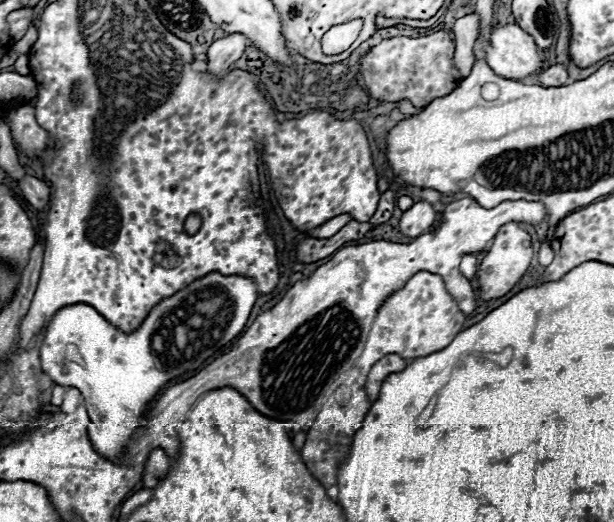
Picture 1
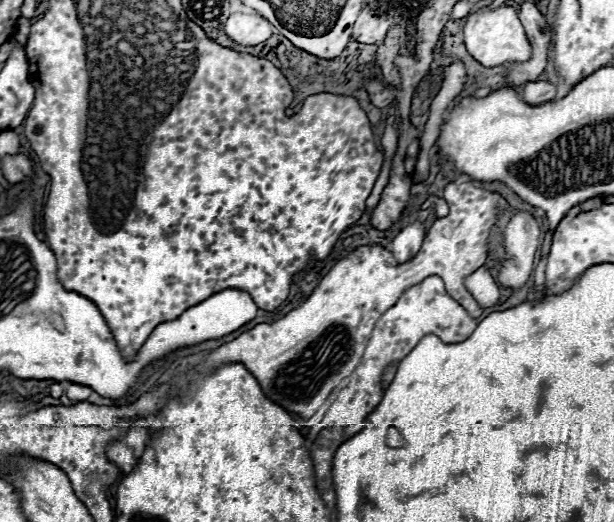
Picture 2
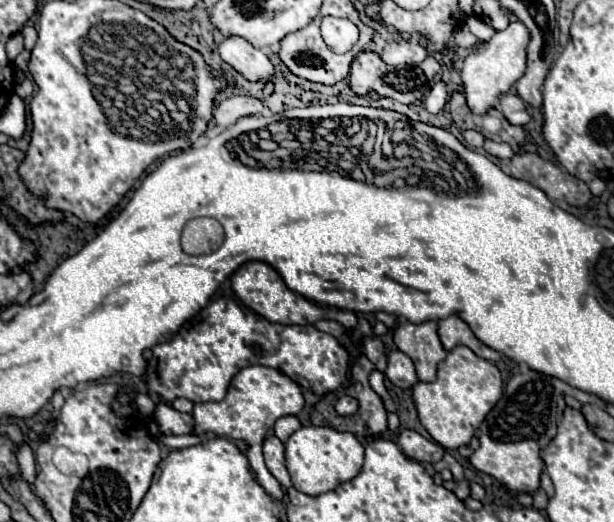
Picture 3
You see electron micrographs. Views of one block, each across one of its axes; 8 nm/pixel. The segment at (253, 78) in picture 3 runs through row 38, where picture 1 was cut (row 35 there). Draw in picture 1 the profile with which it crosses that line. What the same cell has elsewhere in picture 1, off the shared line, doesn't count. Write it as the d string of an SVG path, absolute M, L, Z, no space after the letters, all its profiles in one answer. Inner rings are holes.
M226 34L220 40L214 40L208 48L208 72L222 76L232 70L232 64L244 54L252 42L244 34Z

